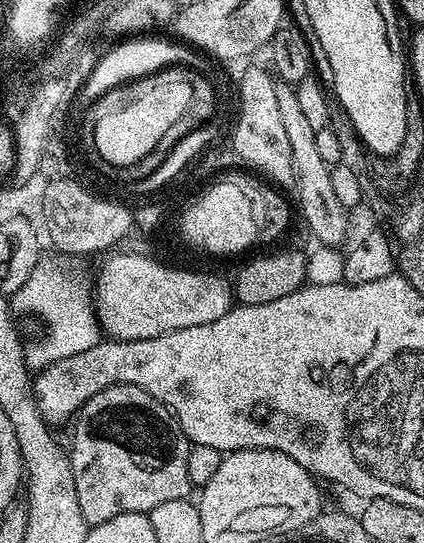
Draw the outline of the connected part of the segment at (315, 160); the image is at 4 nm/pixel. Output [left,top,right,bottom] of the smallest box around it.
[276,81,349,248]

